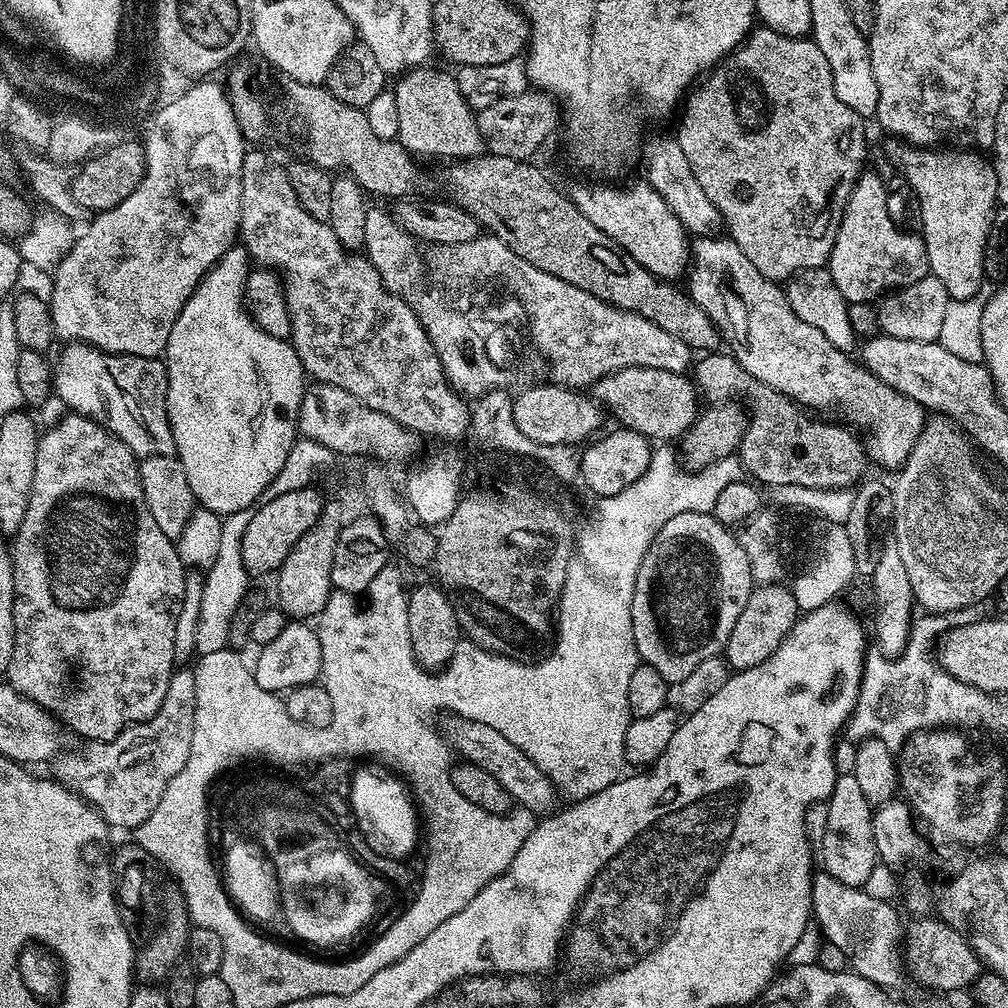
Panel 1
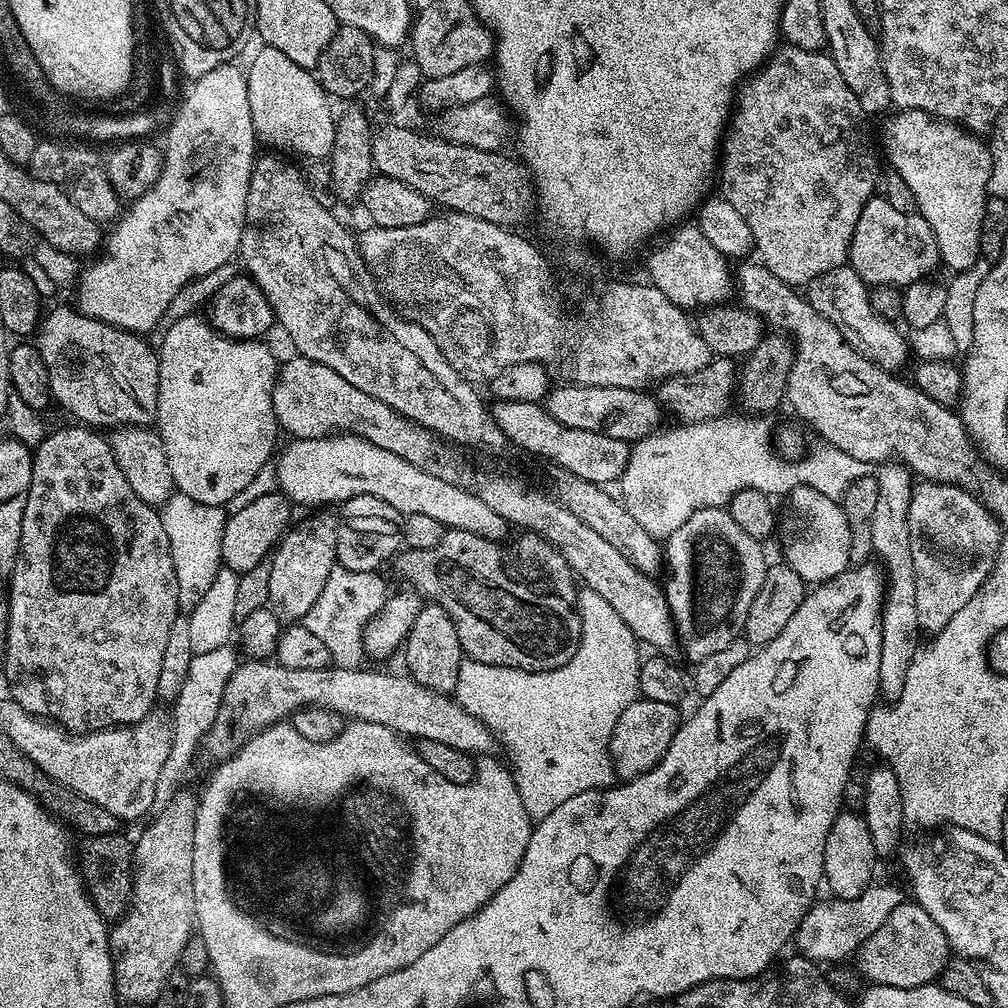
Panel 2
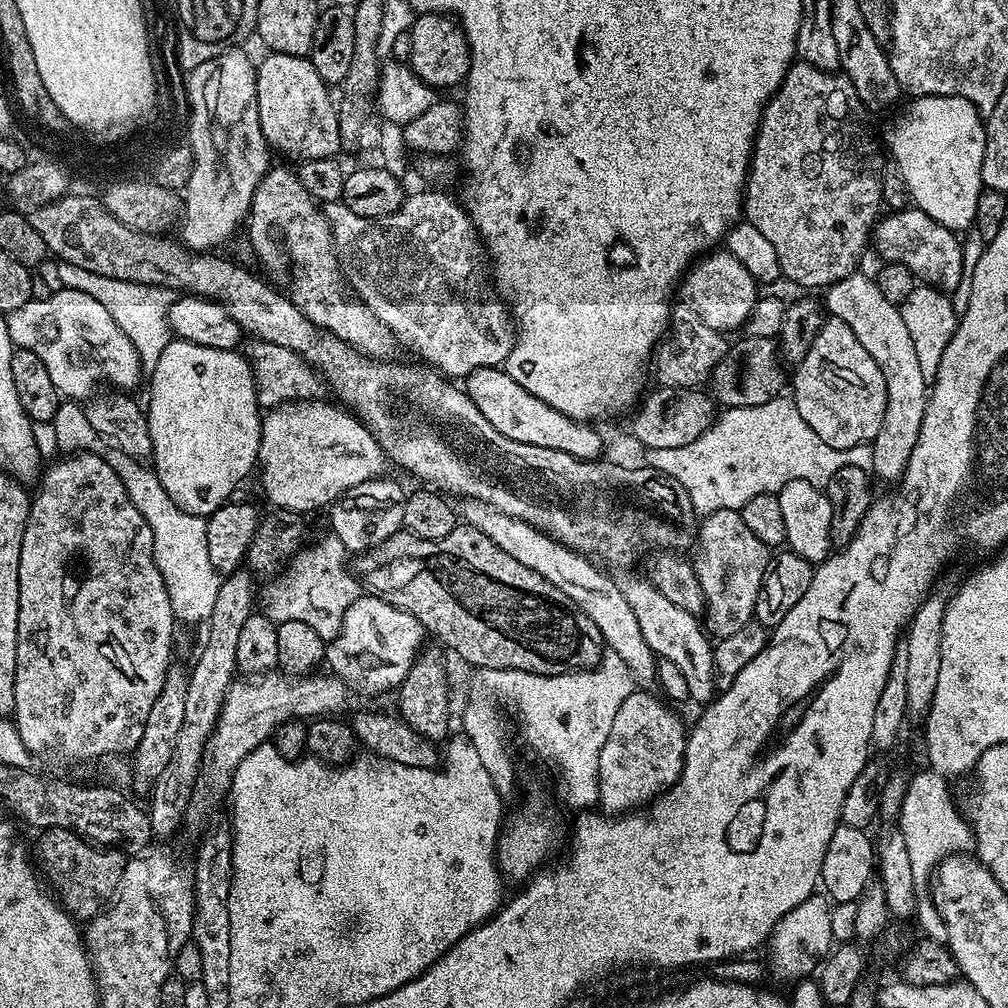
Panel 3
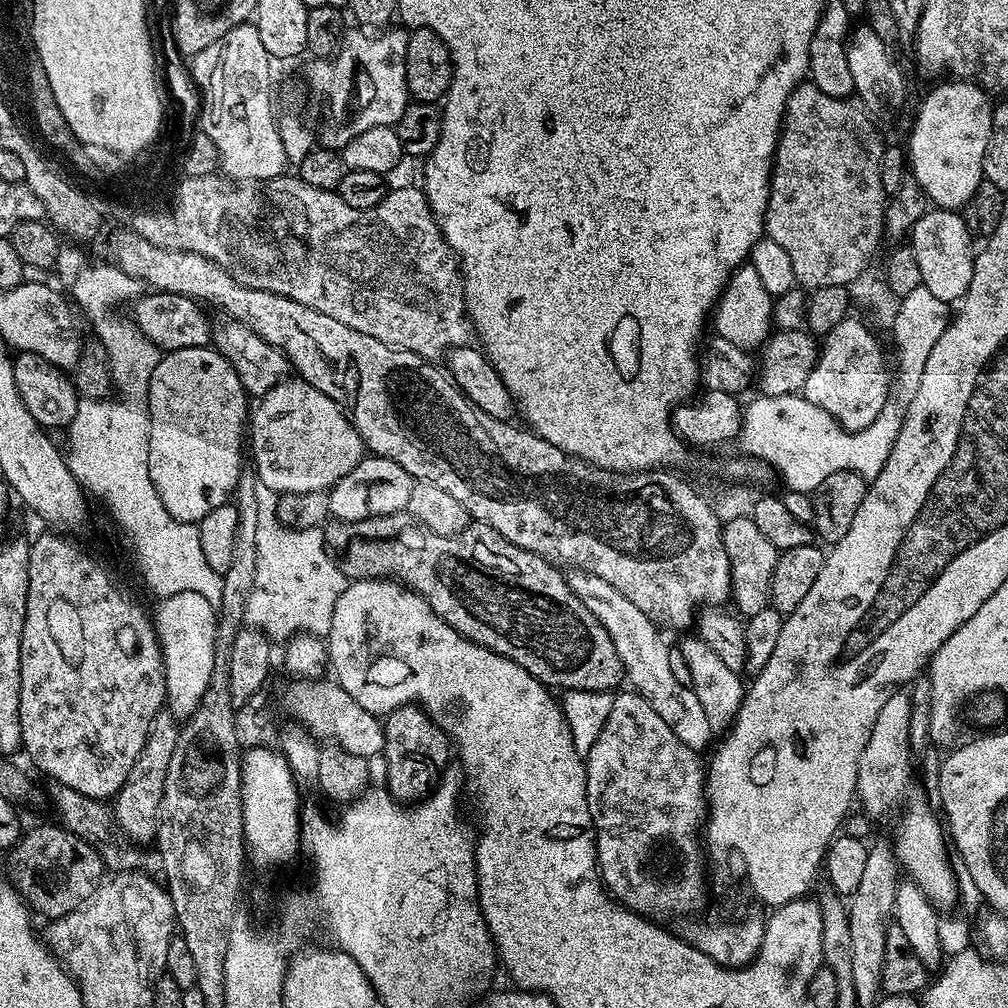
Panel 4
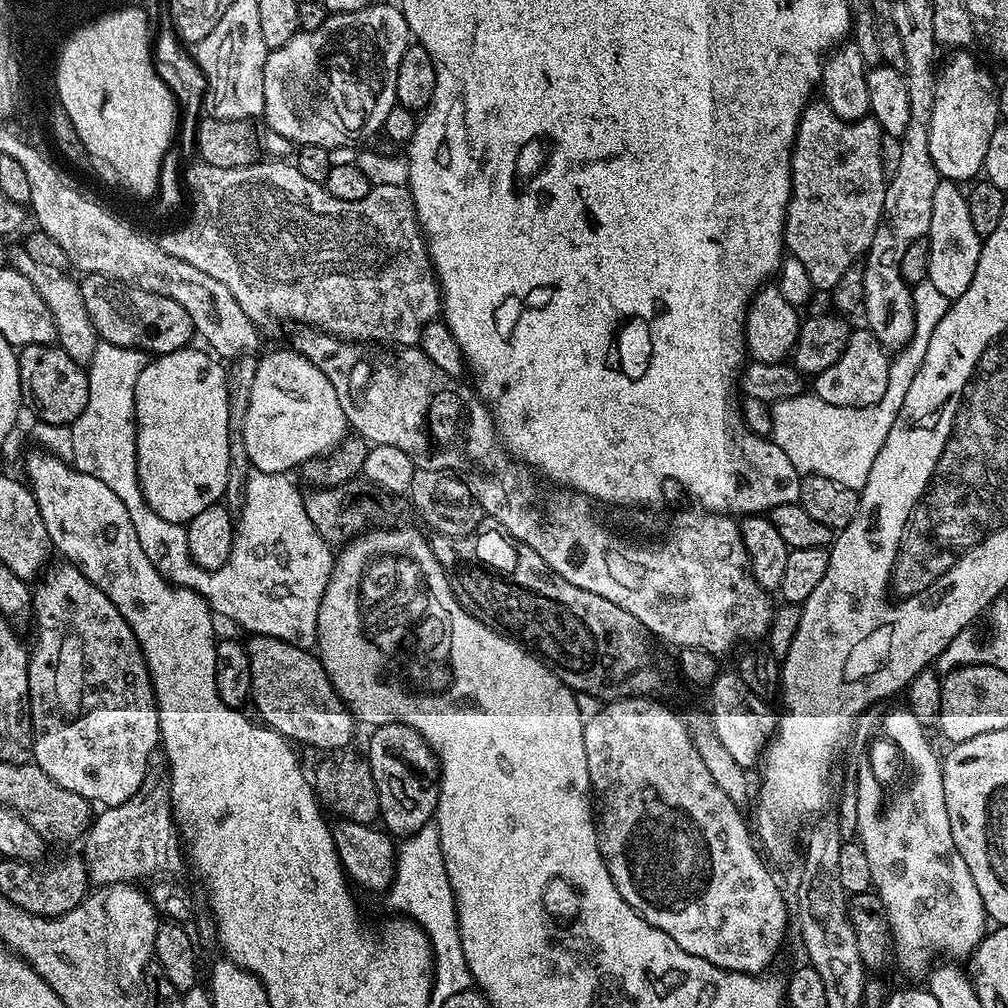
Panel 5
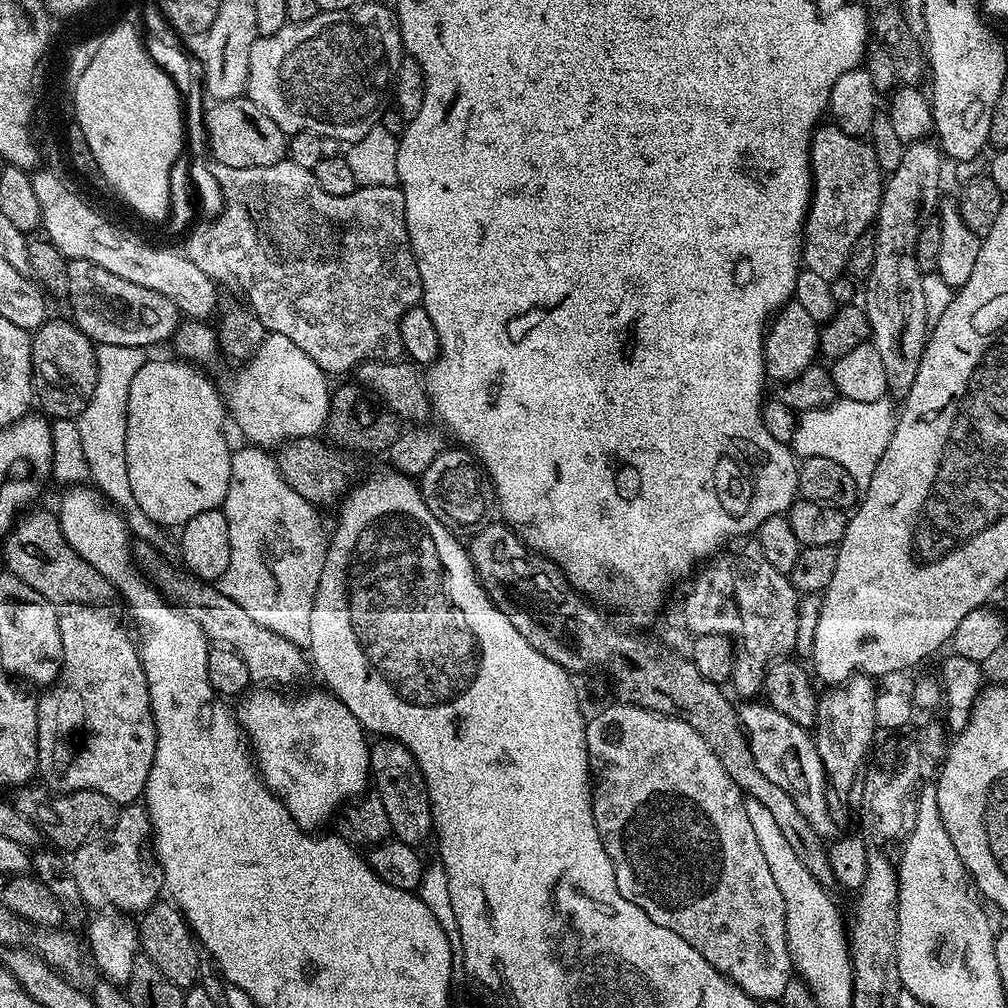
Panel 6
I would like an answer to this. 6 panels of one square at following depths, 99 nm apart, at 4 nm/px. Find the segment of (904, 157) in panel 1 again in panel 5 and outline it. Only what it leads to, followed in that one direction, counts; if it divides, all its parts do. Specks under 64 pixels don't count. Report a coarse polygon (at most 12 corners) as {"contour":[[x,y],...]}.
{"contour":[[971,51],[936,78],[930,158],[941,178],[984,171],[998,84]]}

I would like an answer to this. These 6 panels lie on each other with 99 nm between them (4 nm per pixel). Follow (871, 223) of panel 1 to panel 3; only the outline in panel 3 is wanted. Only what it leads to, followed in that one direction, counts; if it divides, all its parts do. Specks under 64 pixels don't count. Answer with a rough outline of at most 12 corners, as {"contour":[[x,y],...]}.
{"contour":[[915,206],[874,229],[881,261],[955,292],[966,276],[961,237]]}

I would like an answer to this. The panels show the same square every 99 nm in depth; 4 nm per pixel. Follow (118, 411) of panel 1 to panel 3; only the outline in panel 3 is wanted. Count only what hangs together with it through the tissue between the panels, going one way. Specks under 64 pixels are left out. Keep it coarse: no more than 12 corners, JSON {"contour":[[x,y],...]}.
{"contour":[[59,287],[7,313],[61,397],[140,384],[110,310]]}

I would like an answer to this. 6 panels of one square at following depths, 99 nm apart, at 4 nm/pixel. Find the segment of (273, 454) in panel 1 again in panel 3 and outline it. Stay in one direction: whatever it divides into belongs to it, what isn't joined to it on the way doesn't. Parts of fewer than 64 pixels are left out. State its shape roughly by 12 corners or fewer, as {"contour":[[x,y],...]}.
{"contour":[[168,341],[150,464],[207,518],[260,459],[252,366]]}

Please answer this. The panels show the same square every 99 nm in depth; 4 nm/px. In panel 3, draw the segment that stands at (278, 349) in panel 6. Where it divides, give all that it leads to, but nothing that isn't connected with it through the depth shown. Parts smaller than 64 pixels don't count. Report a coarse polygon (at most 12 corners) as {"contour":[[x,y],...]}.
{"contour":[[321,399],[265,411],[258,476],[309,514],[381,479],[386,457]]}

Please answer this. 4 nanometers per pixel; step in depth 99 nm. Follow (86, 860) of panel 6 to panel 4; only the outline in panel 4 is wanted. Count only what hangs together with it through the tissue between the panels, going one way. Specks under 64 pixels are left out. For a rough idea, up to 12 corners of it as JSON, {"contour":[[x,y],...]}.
{"contour":[[162,710],[114,797],[114,824],[136,846],[156,839],[181,725]]}

